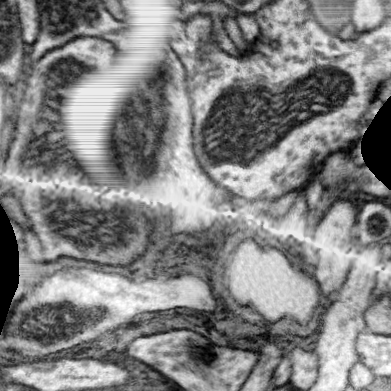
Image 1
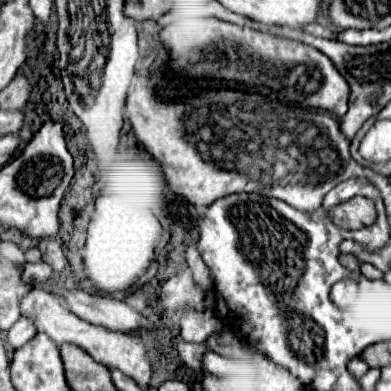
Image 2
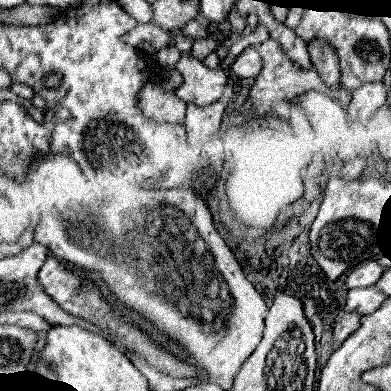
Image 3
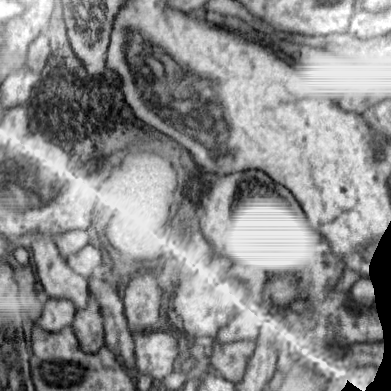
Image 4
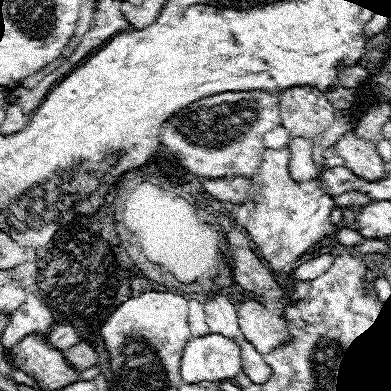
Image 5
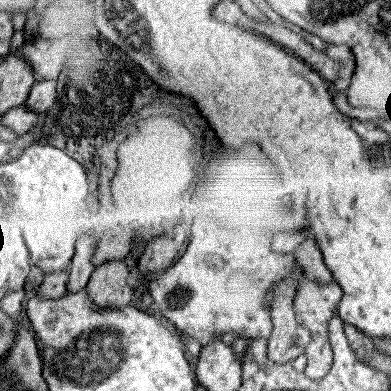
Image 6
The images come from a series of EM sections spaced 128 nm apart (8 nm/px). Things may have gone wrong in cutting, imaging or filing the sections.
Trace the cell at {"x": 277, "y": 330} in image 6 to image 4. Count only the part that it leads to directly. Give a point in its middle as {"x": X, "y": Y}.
{"x": 260, "y": 369}

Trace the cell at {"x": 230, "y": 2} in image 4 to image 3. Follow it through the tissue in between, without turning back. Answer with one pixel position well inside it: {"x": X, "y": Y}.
{"x": 160, "y": 384}

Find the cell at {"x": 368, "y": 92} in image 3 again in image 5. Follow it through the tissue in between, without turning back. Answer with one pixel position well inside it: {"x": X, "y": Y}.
{"x": 258, "y": 371}

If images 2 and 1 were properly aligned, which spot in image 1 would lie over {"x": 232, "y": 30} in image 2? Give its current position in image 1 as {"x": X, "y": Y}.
{"x": 18, "y": 163}

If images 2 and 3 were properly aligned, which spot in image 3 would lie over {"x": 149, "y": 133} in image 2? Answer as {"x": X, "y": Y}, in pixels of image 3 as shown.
{"x": 238, "y": 267}

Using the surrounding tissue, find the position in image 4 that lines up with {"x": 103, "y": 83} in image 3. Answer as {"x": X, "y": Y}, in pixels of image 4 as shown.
{"x": 292, "y": 293}

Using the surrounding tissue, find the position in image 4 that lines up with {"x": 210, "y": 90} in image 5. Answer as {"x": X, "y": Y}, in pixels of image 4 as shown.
{"x": 291, "y": 181}

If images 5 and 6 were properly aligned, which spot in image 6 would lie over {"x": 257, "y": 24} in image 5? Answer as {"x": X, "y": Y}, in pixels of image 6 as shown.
{"x": 382, "y": 205}

